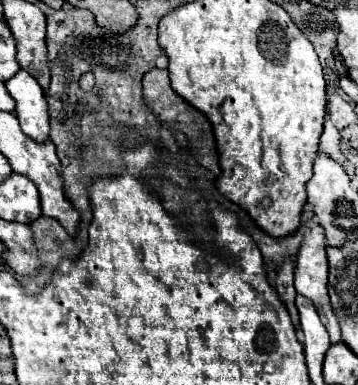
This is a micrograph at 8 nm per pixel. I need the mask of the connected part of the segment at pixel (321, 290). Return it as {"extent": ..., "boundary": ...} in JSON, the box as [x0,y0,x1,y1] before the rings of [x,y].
{"extent":[294,222,340,344],"boundary":[[[310,222],[304,234],[304,242],[300,248],[300,254],[296,258],[296,270],[294,270],[294,286],[296,292],[310,298],[320,314],[322,324],[326,326],[328,334],[330,334],[330,342],[338,344],[340,342],[340,324],[332,312],[330,306],[330,298],[328,298],[328,258],[326,258],[326,236],[322,232],[322,226],[316,222]]]}

